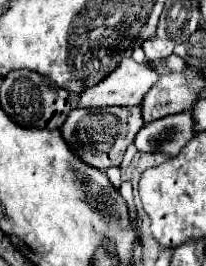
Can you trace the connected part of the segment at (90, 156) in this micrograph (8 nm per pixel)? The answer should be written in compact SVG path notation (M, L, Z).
M105 107L105 109L71 109L61 135L69 149L95 169L119 167L129 143L133 143L137 131L143 127L139 107Z

